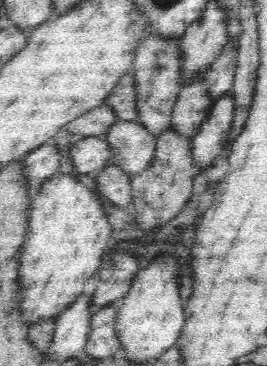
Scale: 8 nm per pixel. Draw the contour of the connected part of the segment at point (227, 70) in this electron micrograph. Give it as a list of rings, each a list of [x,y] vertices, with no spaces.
[[[228,40],[221,51],[221,55],[215,59],[208,70],[207,81],[204,82],[204,86],[208,89],[208,96],[213,104],[227,93],[233,96],[234,90],[230,88],[235,80],[237,56],[237,45]]]

